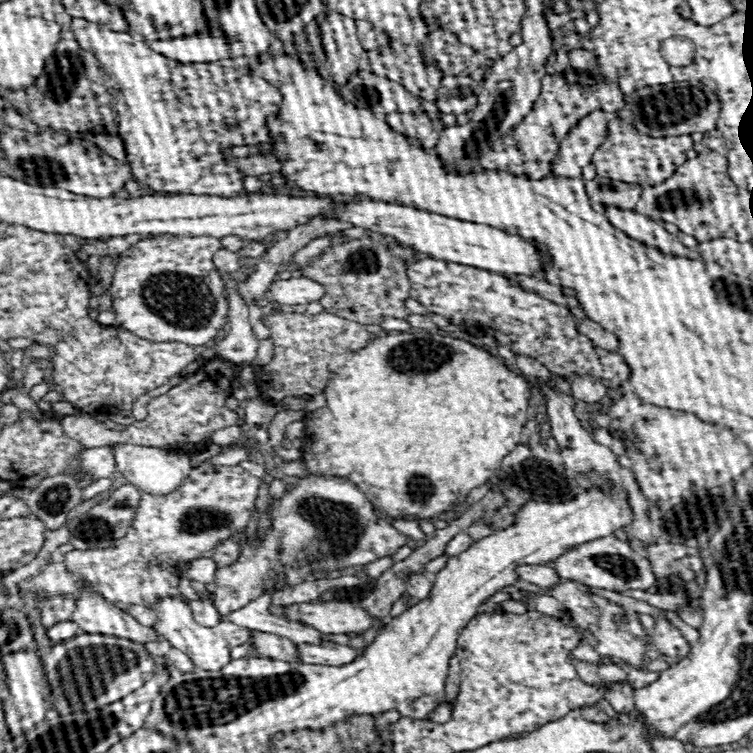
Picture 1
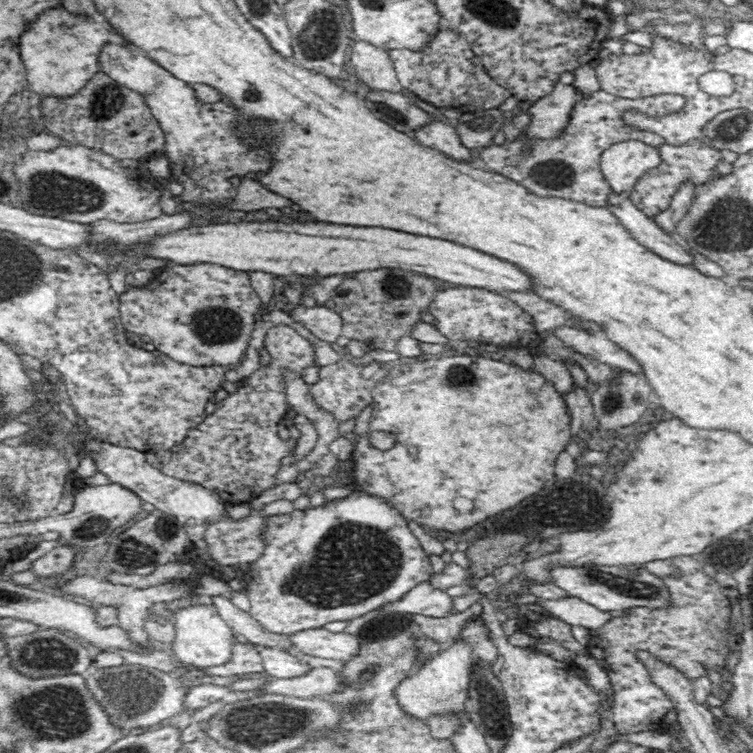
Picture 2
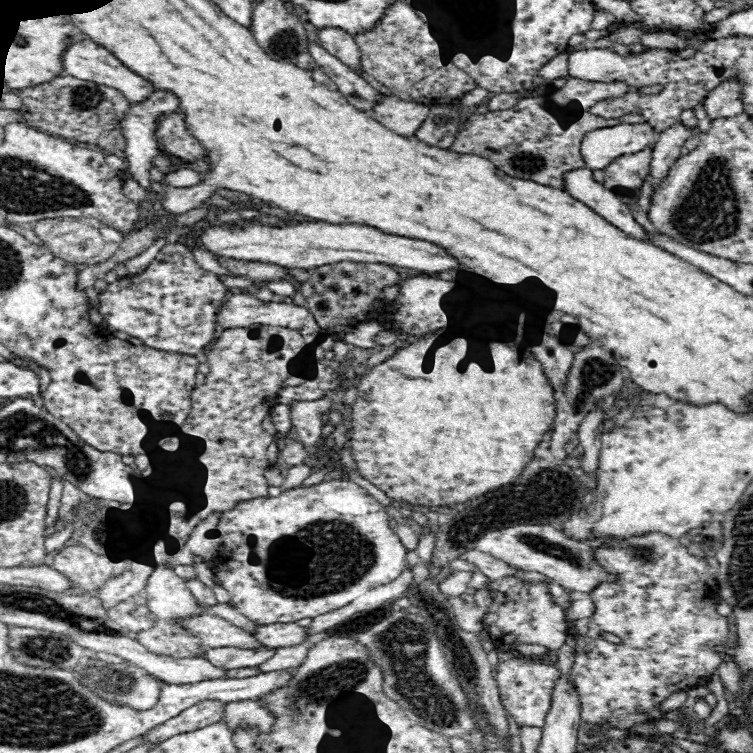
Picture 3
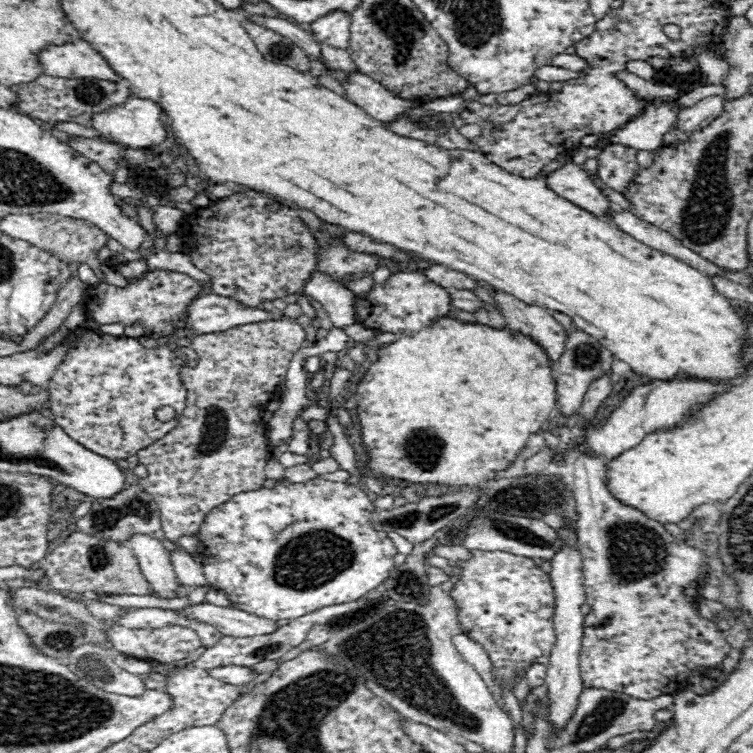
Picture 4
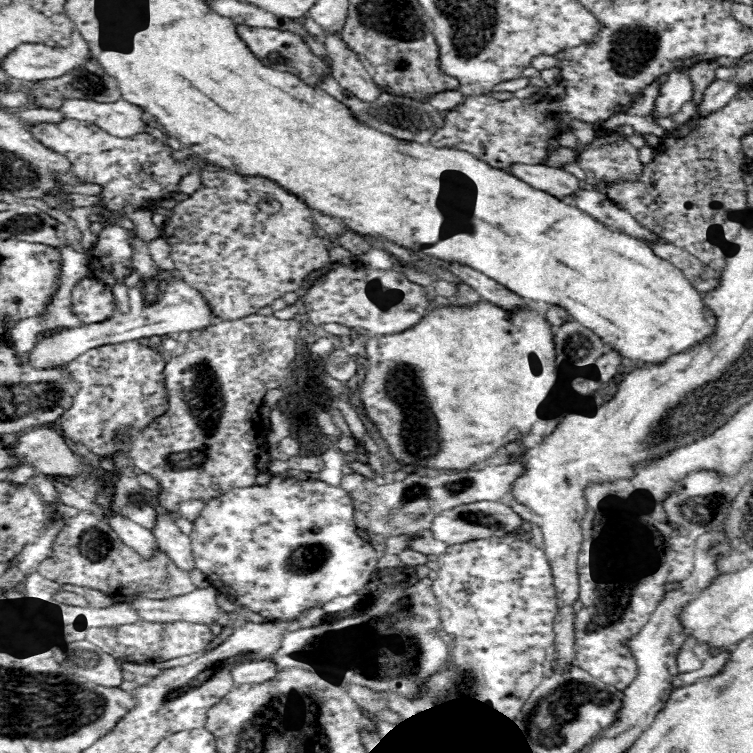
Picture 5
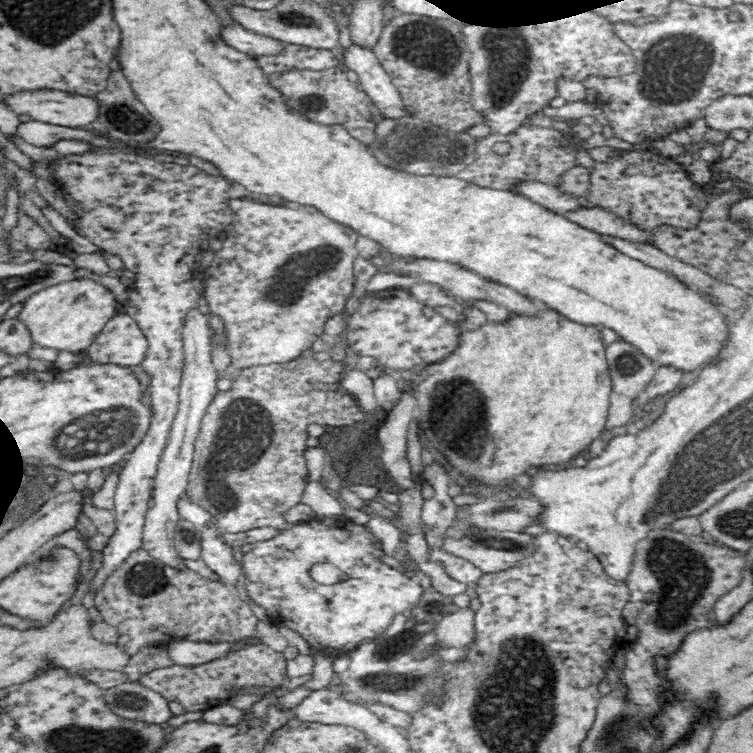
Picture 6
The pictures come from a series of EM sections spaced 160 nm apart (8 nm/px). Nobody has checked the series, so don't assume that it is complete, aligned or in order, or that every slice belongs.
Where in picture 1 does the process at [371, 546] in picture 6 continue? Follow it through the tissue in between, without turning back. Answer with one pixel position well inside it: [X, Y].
[324, 523]

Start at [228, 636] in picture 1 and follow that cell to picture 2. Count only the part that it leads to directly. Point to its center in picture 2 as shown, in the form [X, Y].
[202, 639]

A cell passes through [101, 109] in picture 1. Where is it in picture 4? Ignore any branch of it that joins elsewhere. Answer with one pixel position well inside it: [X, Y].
[47, 99]

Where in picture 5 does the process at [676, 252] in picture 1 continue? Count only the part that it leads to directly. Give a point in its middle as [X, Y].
[557, 181]

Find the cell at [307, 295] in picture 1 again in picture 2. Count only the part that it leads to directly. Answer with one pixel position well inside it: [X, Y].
[323, 322]

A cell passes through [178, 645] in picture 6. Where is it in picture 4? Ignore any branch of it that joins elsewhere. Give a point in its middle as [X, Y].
[231, 622]

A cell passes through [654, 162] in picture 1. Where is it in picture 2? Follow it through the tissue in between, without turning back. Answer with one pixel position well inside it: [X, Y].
[695, 161]

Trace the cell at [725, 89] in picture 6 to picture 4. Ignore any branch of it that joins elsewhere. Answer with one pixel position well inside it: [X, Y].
[522, 138]

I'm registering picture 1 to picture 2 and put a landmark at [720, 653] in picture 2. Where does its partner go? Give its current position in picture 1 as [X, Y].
[678, 621]

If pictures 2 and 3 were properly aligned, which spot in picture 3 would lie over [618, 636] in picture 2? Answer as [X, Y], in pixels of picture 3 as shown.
[606, 625]

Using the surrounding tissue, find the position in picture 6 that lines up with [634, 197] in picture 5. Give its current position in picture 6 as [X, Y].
[680, 226]

